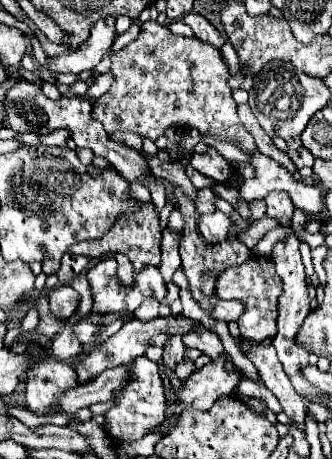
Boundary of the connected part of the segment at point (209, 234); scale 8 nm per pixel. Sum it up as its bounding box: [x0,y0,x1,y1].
[199,211,233,243]

